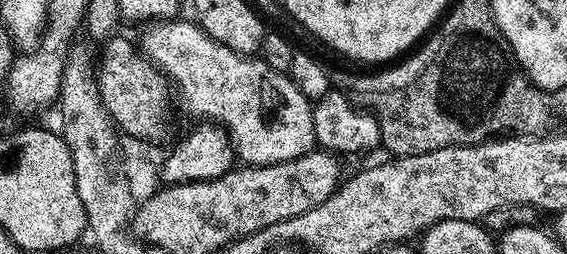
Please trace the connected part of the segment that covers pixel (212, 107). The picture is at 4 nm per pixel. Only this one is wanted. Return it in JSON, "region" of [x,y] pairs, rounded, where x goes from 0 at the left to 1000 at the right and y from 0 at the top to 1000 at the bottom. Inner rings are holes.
{"region":[[[317,79],[270,94],[263,110],[268,118],[254,146],[252,205],[270,256],[287,276],[309,331],[310,319],[317,331],[317,366],[342,441],[354,445],[360,457],[354,465],[386,476],[402,512],[409,583],[416,591],[418,622],[425,638],[439,654],[489,650],[552,598],[557,571],[550,465],[552,402],[541,398],[533,358],[519,343],[513,303],[483,280],[464,232],[406,201],[406,185],[365,146],[351,94],[337,79]]]}

